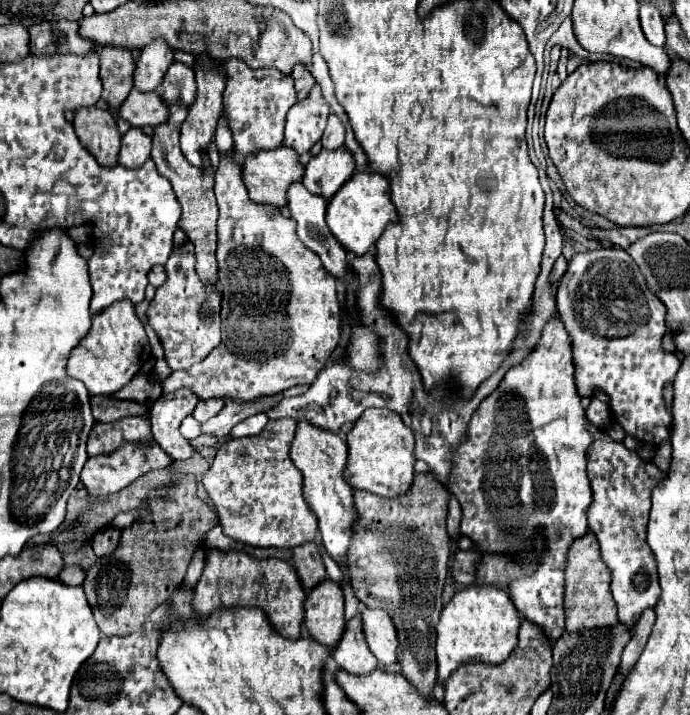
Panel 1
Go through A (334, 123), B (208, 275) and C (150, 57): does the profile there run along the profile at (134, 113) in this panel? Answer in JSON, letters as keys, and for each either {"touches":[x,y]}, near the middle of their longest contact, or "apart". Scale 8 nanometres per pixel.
{"A":"apart","B":{"touches":[166,117]},"C":{"touches":[143,90]}}

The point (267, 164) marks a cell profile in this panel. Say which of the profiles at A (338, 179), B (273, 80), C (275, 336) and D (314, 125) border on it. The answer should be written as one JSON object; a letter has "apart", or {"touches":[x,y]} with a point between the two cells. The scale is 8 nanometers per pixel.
{"A":{"touches":[304,174]},"B":{"touches":[261,152]},"C":{"touches":[248,193]},"D":{"touches":[292,148]}}

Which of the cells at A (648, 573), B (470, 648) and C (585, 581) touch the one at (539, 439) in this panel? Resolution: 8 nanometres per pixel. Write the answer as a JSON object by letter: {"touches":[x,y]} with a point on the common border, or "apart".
{"A":{"touches":[588,477]},"B":{"touches":[514,604]},"C":{"touches":[563,577]}}

